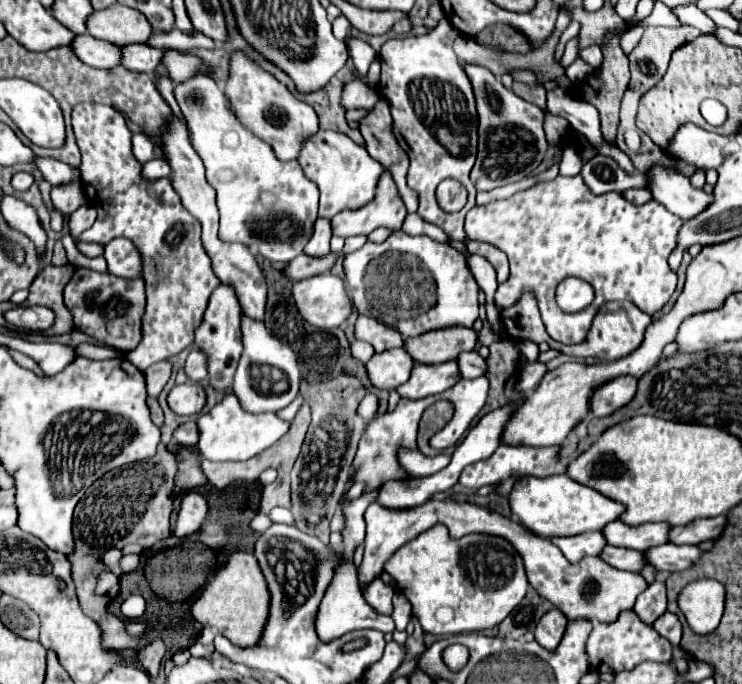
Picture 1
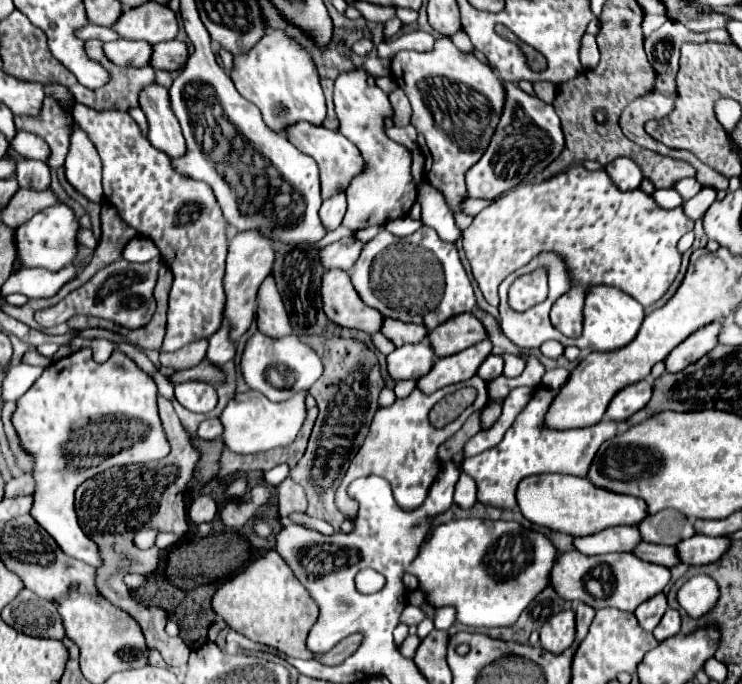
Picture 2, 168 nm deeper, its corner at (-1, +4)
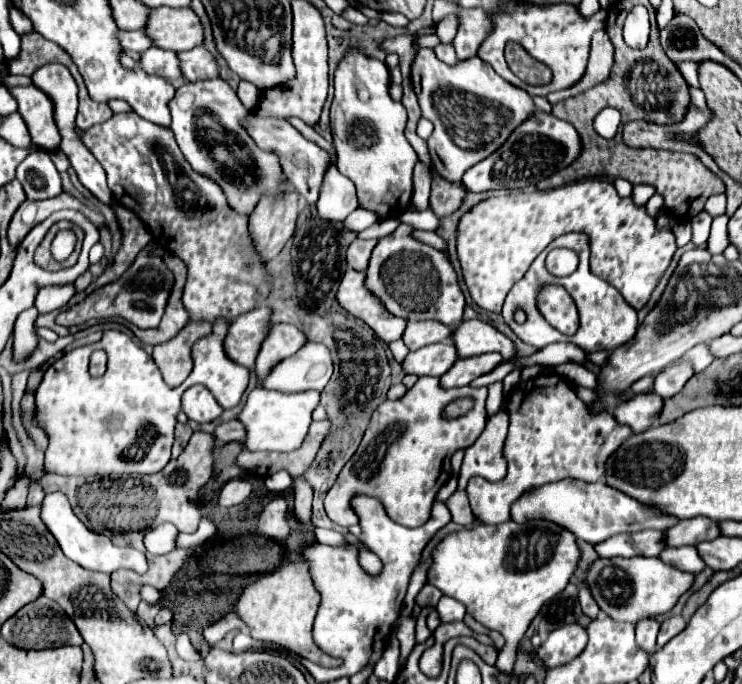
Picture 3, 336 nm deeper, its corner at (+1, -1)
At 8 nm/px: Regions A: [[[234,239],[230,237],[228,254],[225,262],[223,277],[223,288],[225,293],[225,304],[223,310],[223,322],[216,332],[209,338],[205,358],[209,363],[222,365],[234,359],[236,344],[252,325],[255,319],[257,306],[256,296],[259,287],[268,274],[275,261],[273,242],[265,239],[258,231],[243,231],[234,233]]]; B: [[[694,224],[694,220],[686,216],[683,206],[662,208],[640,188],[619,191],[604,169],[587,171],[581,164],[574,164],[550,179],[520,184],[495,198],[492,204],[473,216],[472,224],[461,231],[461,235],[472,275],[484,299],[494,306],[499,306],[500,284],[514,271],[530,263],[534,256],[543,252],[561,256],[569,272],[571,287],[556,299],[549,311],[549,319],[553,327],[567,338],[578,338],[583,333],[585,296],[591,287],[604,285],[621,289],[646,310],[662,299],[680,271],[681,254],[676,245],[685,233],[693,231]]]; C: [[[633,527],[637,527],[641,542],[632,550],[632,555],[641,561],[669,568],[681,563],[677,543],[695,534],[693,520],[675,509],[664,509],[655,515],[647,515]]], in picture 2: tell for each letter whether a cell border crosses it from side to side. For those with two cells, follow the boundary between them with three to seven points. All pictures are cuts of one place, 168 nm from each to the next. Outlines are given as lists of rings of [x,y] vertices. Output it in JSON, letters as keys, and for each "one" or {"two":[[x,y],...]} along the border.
{"A":{"two":[[222,323],[228,326],[228,337],[235,344]]},"B":"one","C":{"two":[[641,540],[659,544],[676,546]]}}

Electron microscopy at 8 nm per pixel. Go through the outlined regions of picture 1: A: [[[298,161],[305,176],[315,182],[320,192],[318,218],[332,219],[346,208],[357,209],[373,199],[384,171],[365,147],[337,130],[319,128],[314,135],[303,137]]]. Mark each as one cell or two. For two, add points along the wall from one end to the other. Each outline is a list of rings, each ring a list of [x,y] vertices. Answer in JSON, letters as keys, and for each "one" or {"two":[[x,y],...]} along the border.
{"A":"one"}

